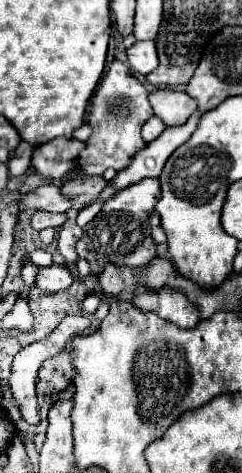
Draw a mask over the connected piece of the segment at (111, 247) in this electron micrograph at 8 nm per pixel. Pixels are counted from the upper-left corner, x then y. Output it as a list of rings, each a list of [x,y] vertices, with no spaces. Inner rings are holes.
[[[141,179],[139,183],[133,183],[131,187],[125,187],[123,191],[117,191],[111,199],[107,199],[99,215],[95,215],[95,219],[91,219],[83,227],[83,235],[77,241],[75,249],[79,257],[87,259],[95,275],[101,273],[105,263],[145,267],[157,255],[157,245],[149,233],[149,215],[159,201],[159,191],[159,179]]]

